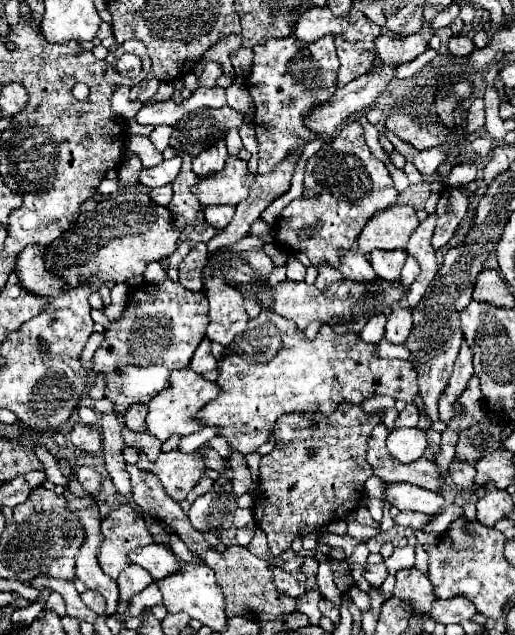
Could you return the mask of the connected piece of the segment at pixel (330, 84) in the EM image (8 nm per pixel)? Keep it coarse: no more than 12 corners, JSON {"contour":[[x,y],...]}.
{"contour":[[334,38],[252,48],[258,174],[312,138],[336,92]]}

